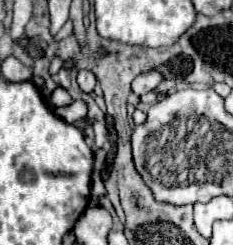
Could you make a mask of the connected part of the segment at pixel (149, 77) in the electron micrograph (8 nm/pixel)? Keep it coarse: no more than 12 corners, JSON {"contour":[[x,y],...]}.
{"contour":[[157,71],[133,79],[135,95],[153,91],[161,81]]}

